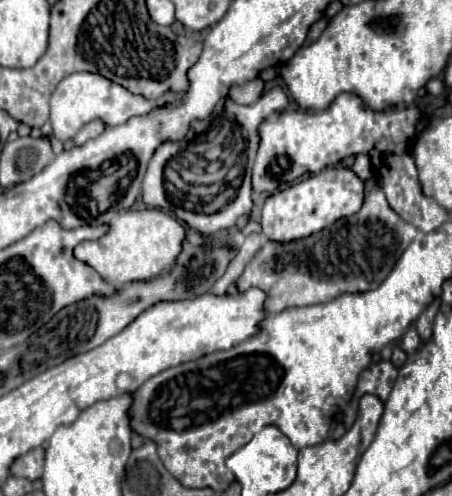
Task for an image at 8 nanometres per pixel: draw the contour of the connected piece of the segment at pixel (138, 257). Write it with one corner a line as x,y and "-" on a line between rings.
128,210
118,216
116,222
110,224
110,230
98,240
80,242
74,248
74,256
92,266
104,282
112,286
120,286
134,280
156,278
174,266
174,258
178,258
178,250
184,238
184,226
162,210

